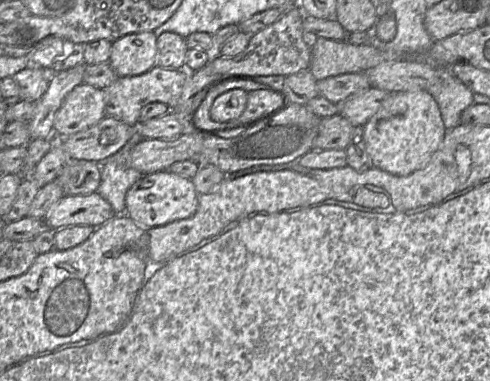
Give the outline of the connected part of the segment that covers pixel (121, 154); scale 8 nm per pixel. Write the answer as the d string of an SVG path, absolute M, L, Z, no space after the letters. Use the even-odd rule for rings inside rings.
M136 136L116 154L101 165L101 182L96 190L113 208L116 215L123 215L126 210L126 194L131 186L143 174L131 166L131 151L138 140L151 139Z

